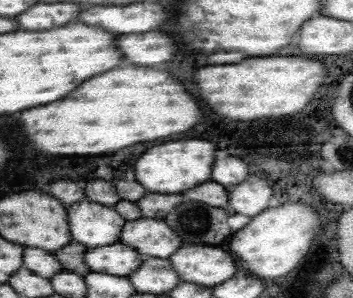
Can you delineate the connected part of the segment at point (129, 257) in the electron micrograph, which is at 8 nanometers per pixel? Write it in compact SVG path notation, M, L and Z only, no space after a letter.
M122 242L108 247L88 249L84 253L84 262L92 272L128 276L140 267L145 256L136 248Z

